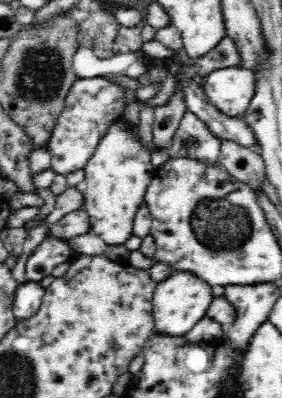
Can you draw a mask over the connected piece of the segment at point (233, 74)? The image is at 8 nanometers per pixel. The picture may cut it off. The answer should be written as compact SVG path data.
M233 66L212 71L201 84L217 109L230 117L240 117L250 105L255 82L255 73Z

